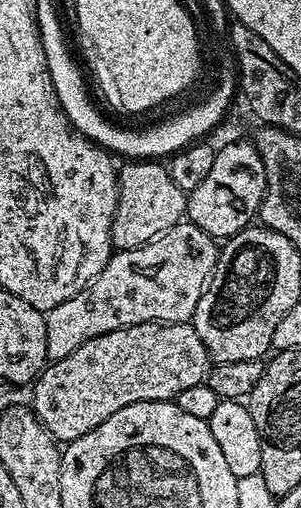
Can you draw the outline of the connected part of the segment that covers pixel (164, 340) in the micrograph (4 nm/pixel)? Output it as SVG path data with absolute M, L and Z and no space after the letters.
M190 323L128 325L124 329L112 329L112 333L92 337L92 341L84 341L80 349L68 353L68 357L55 359L43 367L42 374L32 384L32 410L34 416L44 425L44 429L48 429L51 437L65 445L84 437L84 433L92 433L96 425L108 421L112 413L120 413L120 409L128 405L177 400L178 395L184 393L184 389L192 389L192 385L205 383L211 366L208 349L204 349L200 333L196 333Z

